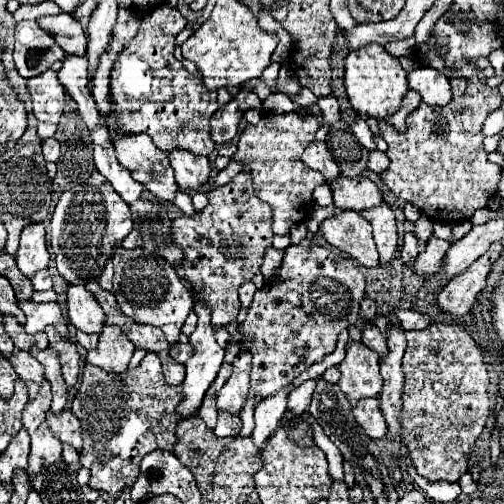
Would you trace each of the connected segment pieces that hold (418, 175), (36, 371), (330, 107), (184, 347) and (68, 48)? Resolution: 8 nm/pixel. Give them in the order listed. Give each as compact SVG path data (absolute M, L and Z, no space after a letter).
M479 59L477 75L461 77L456 73L460 64L450 67L447 77L452 78L452 99L443 107L431 107L421 103L409 115L407 133L397 133L389 129L387 121L379 121L381 135L389 143L387 157L391 165L381 173L383 183L403 201L429 213L435 221L455 223L469 221L473 213L487 207L489 199L497 195L497 183L501 179L501 167L487 159L483 147L483 123L487 115L501 107L499 89L485 85L485 79L493 77L495 71L489 59Z
M17 347L13 349L13 355L9 361L11 361L13 369L17 371L17 375L27 383L29 399L33 399L41 387L41 381L43 381L41 365L35 361L35 357L31 357L29 351L21 351Z
M333 95L321 97L317 105L319 105L319 109L321 109L323 123L325 123L327 127L331 127L335 121L339 121L339 103L337 103L337 99L335 99Z
M175 343L175 345L171 345L171 357L177 363L185 363L191 355L193 355L193 347L189 343Z
M69 13L55 15L55 17L39 17L37 23L55 39L55 43L67 55L85 55L85 47L87 47L85 31L81 23L73 19Z

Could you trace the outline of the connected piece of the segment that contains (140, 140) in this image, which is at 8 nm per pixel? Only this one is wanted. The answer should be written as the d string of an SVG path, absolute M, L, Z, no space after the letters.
M117 135L113 147L119 163L133 175L137 183L141 183L159 201L173 203L175 193L179 191L173 177L173 167L169 165L167 155L155 147L149 135Z

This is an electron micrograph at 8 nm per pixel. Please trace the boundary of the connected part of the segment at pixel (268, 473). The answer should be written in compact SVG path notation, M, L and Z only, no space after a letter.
M279 427L267 441L263 453L263 467L255 475L255 487L261 501L319 501L327 497L331 477L327 471L325 453L319 447L299 447L287 437L287 427Z

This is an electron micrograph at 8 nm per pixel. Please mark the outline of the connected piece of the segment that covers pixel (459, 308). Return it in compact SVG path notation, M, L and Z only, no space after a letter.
M499 241L493 243L483 257L479 257L473 265L469 265L461 275L453 277L439 293L439 307L445 313L451 313L453 317L467 315L473 303L477 301L477 295L487 285L491 267L499 259L501 251L503 251L503 245Z

